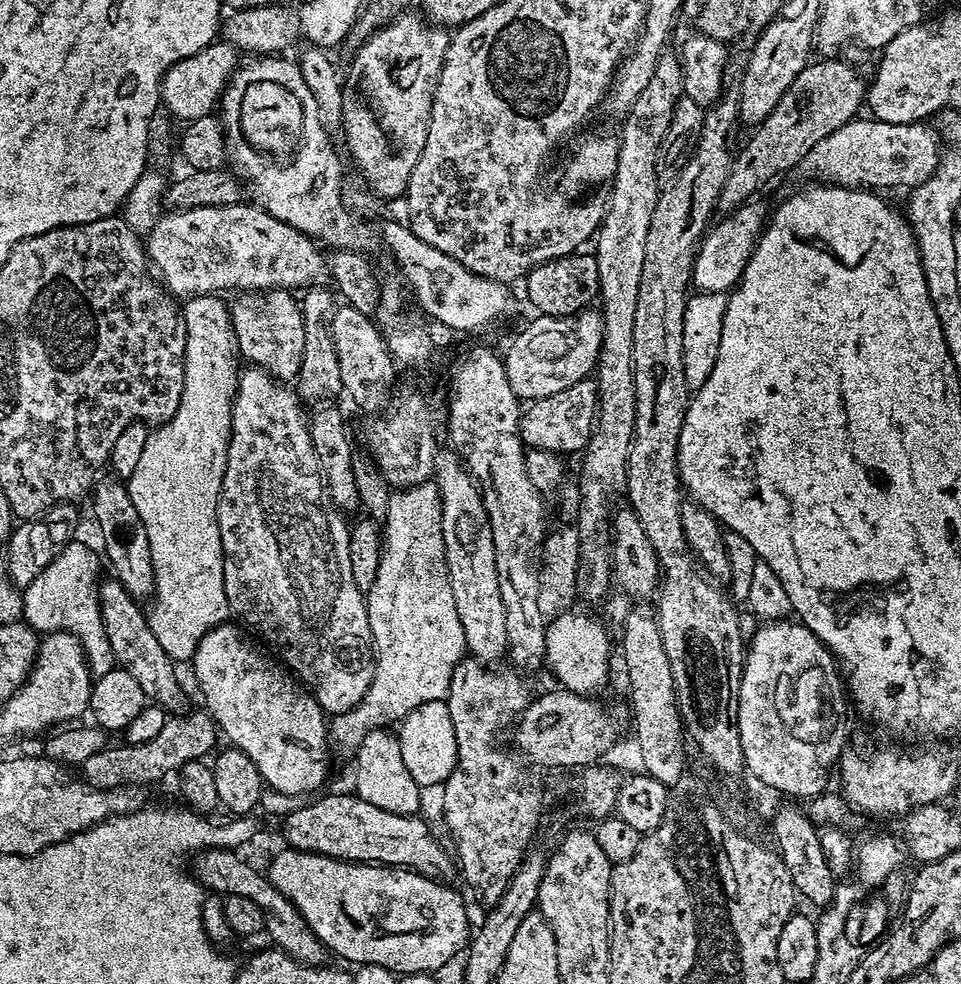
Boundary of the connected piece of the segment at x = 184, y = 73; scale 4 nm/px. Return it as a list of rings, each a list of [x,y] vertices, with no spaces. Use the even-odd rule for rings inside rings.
[[[213,42],[198,54],[170,66],[160,83],[160,103],[163,111],[168,111],[170,115],[184,120],[183,122],[213,115],[220,97],[228,87],[232,73],[238,67],[236,56],[238,57],[237,49],[228,43]]]

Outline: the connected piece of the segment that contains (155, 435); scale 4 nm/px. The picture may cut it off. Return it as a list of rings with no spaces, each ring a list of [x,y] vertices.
[[[219,295],[192,296],[182,304],[186,326],[184,389],[172,420],[159,425],[148,437],[146,450],[126,483],[131,501],[150,540],[151,562],[155,568],[155,590],[148,624],[173,661],[191,659],[200,639],[230,616],[224,584],[224,551],[217,526],[217,498],[228,464],[228,439],[232,436],[232,398],[236,395],[236,332],[228,308]]]

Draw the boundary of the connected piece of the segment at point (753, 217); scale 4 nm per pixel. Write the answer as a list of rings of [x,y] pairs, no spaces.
[[[754,203],[735,209],[716,228],[711,227],[700,242],[692,265],[692,284],[701,293],[727,293],[739,283],[752,252],[766,227],[766,212]]]

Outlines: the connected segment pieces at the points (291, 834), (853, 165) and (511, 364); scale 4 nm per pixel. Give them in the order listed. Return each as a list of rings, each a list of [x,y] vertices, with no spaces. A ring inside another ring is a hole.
[[[340,792],[337,796],[324,796],[310,804],[301,803],[283,817],[282,835],[287,847],[300,852],[318,852],[334,860],[399,866],[437,882],[447,881],[454,868],[454,860],[428,833],[428,824],[419,815],[403,816],[391,807],[379,808],[374,802],[366,802],[360,796]]]
[[[857,118],[839,127],[833,134],[808,151],[800,161],[799,171],[812,176],[811,179],[833,187],[855,188],[857,190],[884,190],[880,188],[905,188],[911,190],[936,172],[942,155],[942,141],[935,127],[927,123],[894,125],[875,118]]]
[[[585,310],[578,312],[574,316],[545,316],[543,314],[537,315],[537,320],[532,320],[520,333],[516,336],[516,341],[508,348],[508,353],[503,353],[502,359],[504,362],[504,369],[506,370],[506,378],[510,382],[510,390],[514,390],[516,399],[521,402],[531,402],[534,400],[541,400],[542,398],[550,398],[554,394],[558,394],[558,390],[566,390],[570,386],[574,386],[578,382],[589,379],[596,371],[596,364],[600,361],[600,347],[602,346],[602,334],[604,333],[604,321],[599,311]]]

